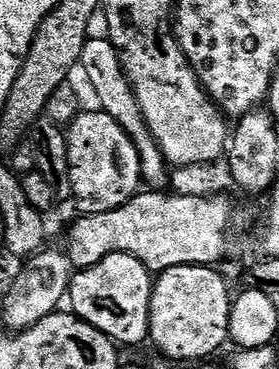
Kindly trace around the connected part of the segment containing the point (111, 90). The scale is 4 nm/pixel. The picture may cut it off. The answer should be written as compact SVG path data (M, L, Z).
M90 37L84 44L80 69L85 70L85 76L93 88L94 94L101 102L100 109L107 112L109 116L115 118L120 127L124 128L130 136L140 158L140 168L142 181L153 190L163 190L168 186L167 171L169 171L163 152L148 130L147 122L140 110L138 98L135 90L127 79L126 72L123 71L122 60L119 53L106 37Z

